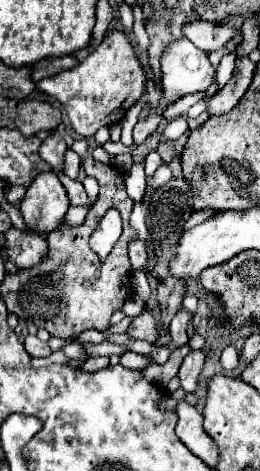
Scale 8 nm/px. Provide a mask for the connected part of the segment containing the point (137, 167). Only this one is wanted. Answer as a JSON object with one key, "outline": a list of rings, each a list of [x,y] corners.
{"outline":[[[133,163],[131,171],[127,173],[125,177],[125,185],[127,185],[127,193],[129,197],[139,203],[145,195],[145,187],[147,187],[147,181],[145,181],[145,171],[143,171],[143,165],[141,163]]]}

